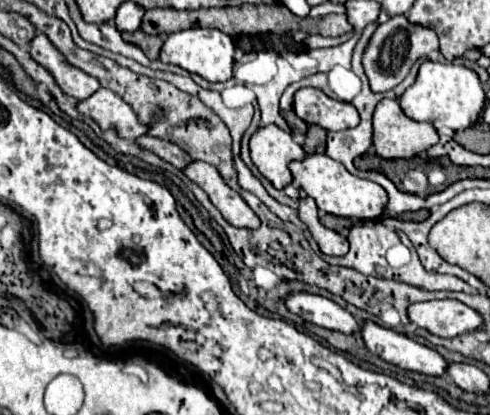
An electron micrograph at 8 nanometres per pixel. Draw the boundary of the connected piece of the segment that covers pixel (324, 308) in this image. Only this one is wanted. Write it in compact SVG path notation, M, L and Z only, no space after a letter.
M296 293L286 297L286 307L300 315L304 321L310 321L318 327L338 331L344 335L354 335L360 333L362 325L356 321L354 315L350 315L344 307L338 303L320 297L320 295L310 295L310 293Z

